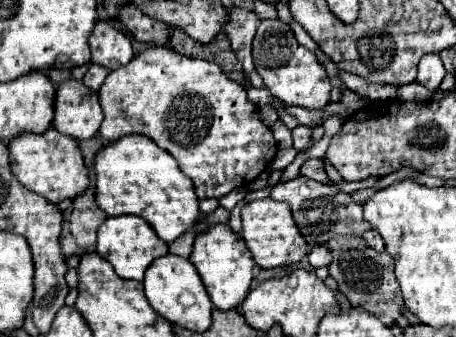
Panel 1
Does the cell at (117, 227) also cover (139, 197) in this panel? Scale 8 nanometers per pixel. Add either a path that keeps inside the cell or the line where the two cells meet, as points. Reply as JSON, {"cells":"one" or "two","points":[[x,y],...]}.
{"cells":"two","points":[[108,217],[133,215],[144,218],[145,222],[157,233],[157,236],[168,245]]}

